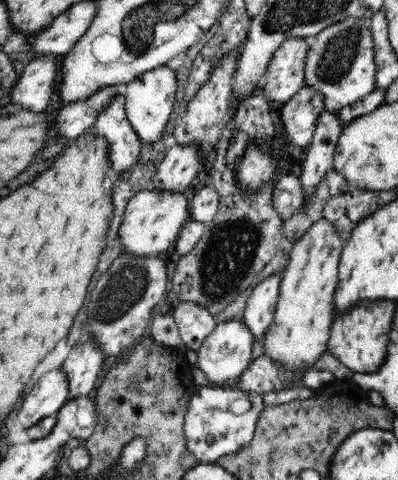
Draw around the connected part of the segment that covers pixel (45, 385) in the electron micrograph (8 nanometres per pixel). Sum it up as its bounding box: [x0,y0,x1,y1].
[16,366,68,429]

